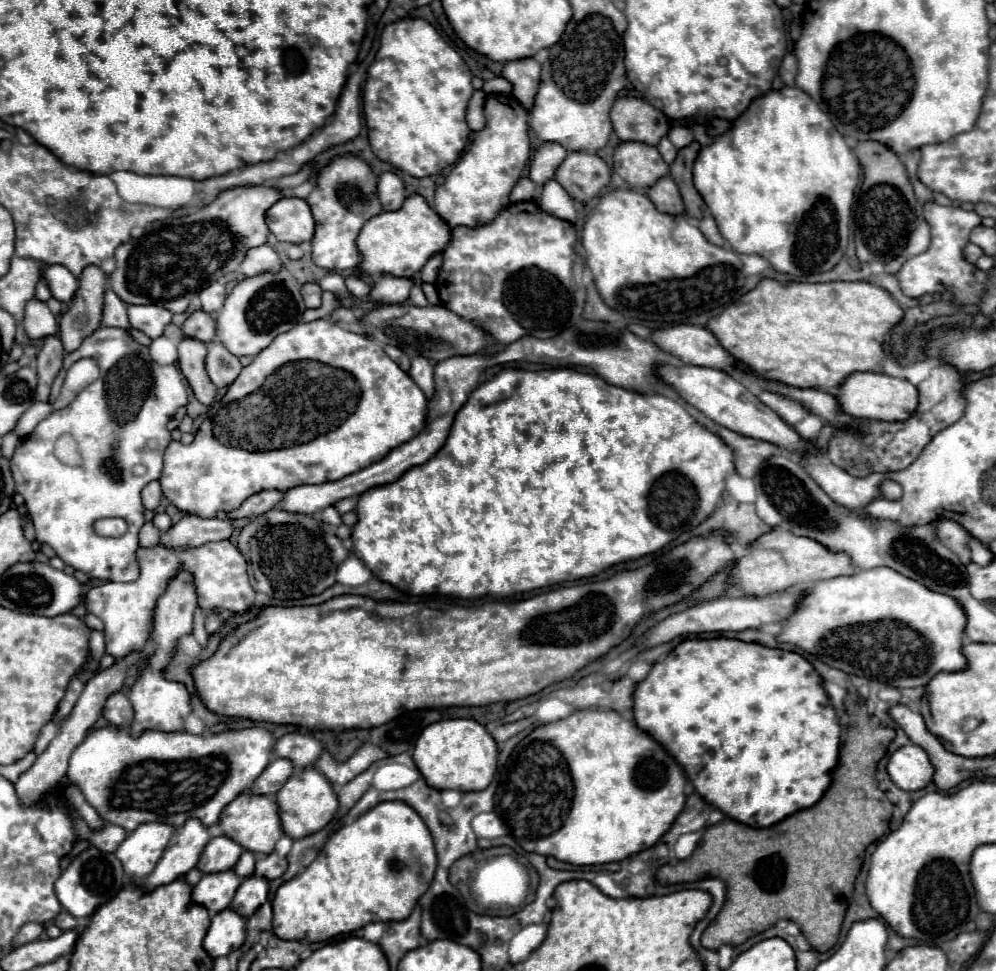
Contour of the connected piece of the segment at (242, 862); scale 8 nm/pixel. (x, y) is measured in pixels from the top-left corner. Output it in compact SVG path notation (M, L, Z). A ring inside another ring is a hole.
M244 852L238 860L238 864L234 866L234 872L240 878L250 878L250 874L254 874L254 854L252 852Z

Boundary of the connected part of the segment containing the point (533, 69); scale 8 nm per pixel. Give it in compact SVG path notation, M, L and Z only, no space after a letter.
M524 58L508 62L502 70L502 78L512 84L512 96L530 110L534 106L534 94L538 92L540 82L540 64L534 58Z

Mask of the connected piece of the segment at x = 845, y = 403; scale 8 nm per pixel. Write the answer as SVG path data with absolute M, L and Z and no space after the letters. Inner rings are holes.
M854 372L838 390L838 402L842 410L852 418L904 422L918 408L918 390L914 384L902 378L892 378L874 372Z

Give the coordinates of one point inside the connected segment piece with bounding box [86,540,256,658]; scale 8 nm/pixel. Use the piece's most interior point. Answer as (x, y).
(218, 570)

